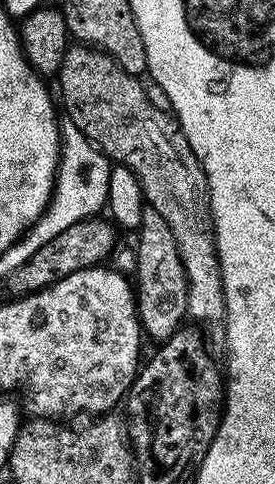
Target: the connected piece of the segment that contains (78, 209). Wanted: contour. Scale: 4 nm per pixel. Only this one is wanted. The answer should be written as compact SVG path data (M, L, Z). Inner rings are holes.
M69 120L62 123L59 171L55 173L55 190L51 194L51 203L47 205L47 211L29 227L30 233L32 235L35 233L34 245L36 247L49 244L49 240L55 239L56 236L61 236L61 232L65 232L65 228L73 228L73 224L83 222L87 218L96 217L100 213L99 209L102 211L106 207L112 165L111 159L95 143L87 140L87 137L77 128L77 124L73 124Z

